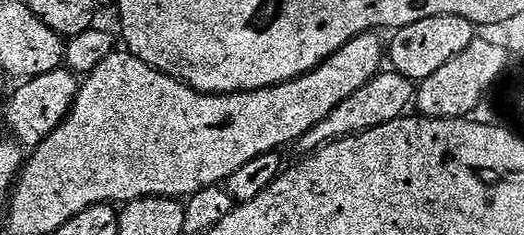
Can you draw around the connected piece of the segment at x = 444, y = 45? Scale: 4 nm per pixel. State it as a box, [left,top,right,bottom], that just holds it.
[388,16,476,82]

